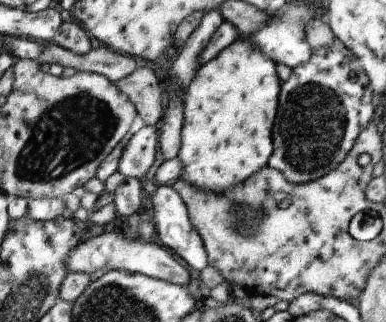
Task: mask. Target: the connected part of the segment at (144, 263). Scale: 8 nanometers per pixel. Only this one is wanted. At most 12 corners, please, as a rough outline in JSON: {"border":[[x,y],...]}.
{"border":[[103,232],[75,247],[67,269],[133,271],[191,285],[164,245]]}

